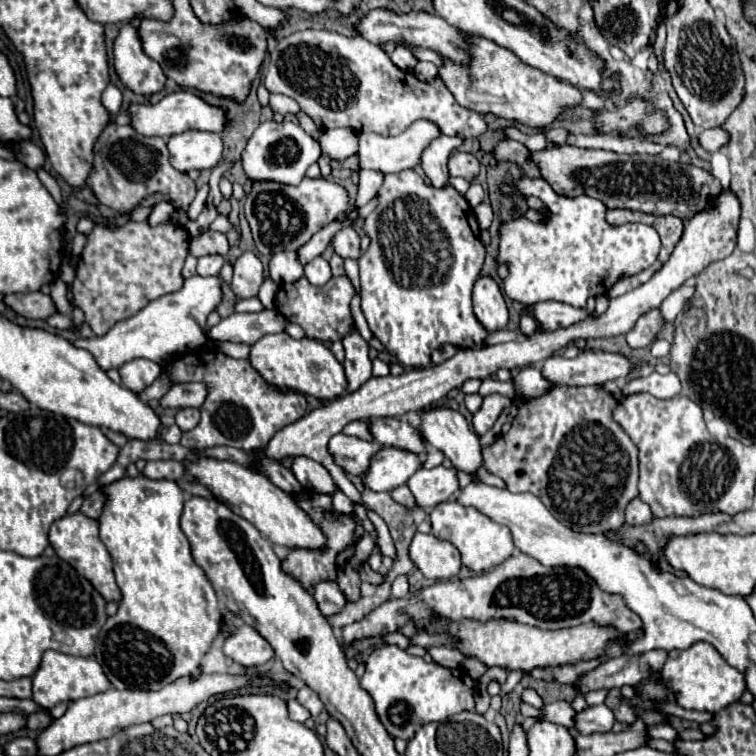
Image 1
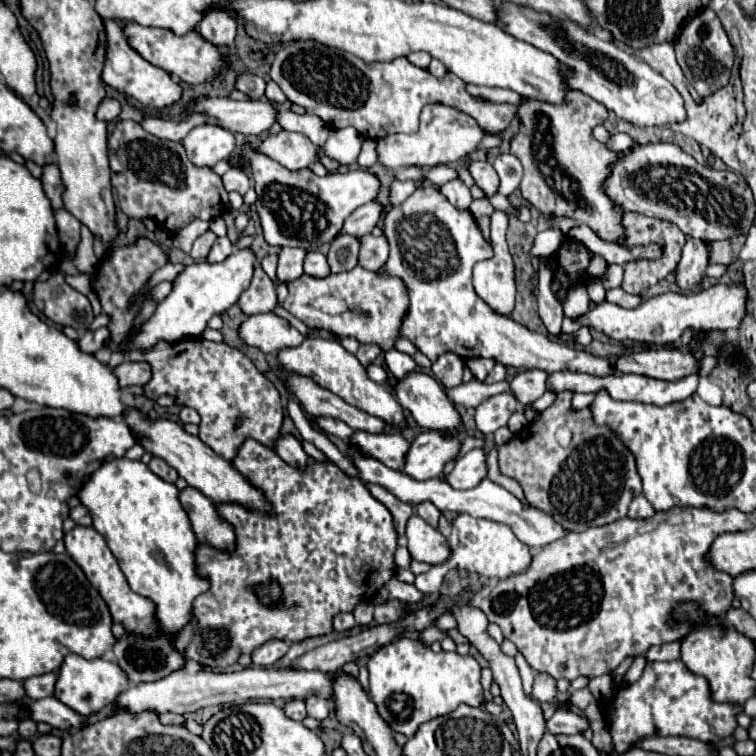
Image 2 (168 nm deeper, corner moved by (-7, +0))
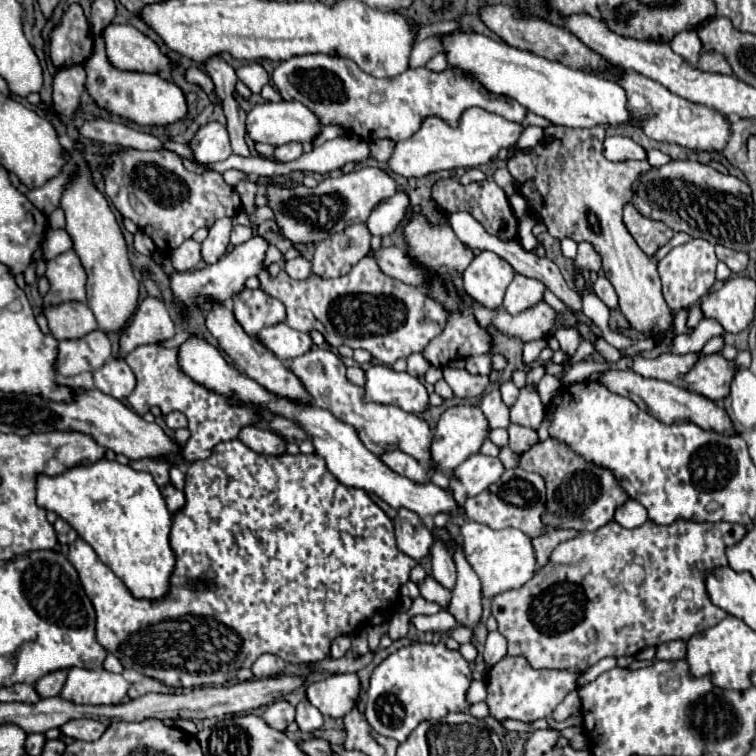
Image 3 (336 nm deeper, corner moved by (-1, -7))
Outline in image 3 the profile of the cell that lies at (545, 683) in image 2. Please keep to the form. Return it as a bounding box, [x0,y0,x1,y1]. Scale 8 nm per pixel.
[488,656,578,722]

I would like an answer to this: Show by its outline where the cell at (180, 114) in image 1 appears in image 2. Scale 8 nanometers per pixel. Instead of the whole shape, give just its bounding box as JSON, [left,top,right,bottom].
[190,97,278,135]

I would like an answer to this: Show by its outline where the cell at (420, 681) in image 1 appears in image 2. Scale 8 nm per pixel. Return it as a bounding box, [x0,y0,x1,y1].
[368,639,484,737]

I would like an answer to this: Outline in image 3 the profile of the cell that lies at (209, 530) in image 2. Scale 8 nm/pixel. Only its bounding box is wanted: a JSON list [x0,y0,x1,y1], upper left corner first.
[162,484,186,514]

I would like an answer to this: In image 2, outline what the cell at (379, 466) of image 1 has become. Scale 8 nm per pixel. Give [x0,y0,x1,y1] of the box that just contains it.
[404,427,464,479]

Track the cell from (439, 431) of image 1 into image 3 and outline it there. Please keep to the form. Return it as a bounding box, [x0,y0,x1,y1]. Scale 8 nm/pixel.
[366,366,430,414]

